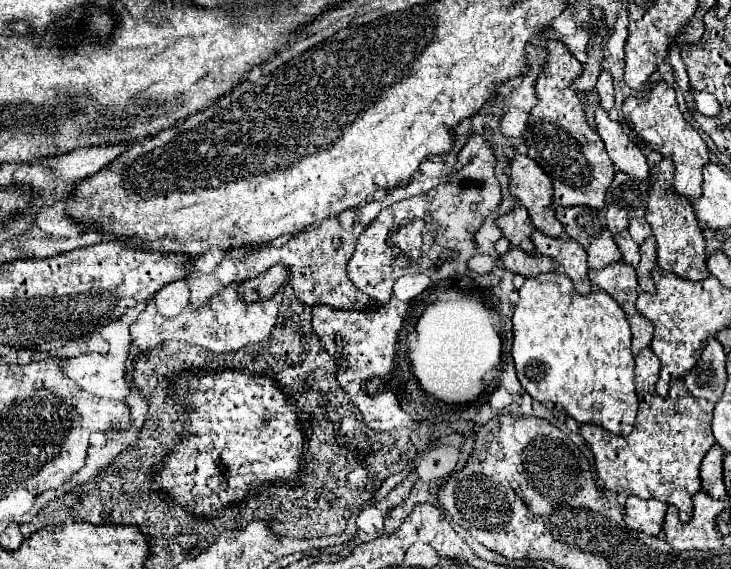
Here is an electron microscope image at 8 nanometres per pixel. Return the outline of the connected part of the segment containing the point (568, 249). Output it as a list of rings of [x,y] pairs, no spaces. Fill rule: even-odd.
[[[539,231],[533,233],[531,241],[539,255],[547,255],[561,265],[563,273],[573,281],[579,295],[591,293],[591,283],[587,277],[587,253],[577,241],[569,237],[547,237]]]

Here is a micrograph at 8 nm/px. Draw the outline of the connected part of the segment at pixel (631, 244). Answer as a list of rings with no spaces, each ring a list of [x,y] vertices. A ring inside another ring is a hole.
[[[629,231],[617,233],[615,243],[617,243],[617,247],[619,247],[621,255],[623,255],[623,261],[635,267],[639,263],[639,245],[629,237]]]

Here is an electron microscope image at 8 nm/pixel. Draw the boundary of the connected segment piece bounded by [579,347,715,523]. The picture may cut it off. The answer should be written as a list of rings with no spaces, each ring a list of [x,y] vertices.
[[[645,347],[635,357],[635,387],[637,387],[637,397],[639,397],[639,411],[637,411],[633,431],[627,437],[619,437],[591,423],[581,425],[579,431],[585,437],[585,441],[591,445],[591,451],[595,455],[597,477],[603,481],[605,489],[615,491],[615,493],[625,493],[625,495],[637,495],[641,499],[659,499],[669,505],[675,505],[679,509],[679,519],[687,523],[693,515],[693,495],[701,491],[701,479],[699,479],[701,457],[705,457],[705,453],[715,445],[713,433],[711,433],[713,403],[705,399],[695,399],[687,391],[687,387],[681,385],[681,381],[671,387],[667,397],[659,397],[655,393],[657,379],[659,379],[659,359],[651,351],[651,347]]]

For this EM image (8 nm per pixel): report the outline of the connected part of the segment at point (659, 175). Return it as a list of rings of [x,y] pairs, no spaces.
[[[663,157],[661,163],[651,167],[645,219],[651,225],[653,235],[657,239],[657,265],[665,271],[675,273],[681,279],[701,281],[709,277],[709,271],[705,267],[705,241],[693,205],[673,189],[673,173],[675,167],[673,161],[669,161],[669,157]]]

